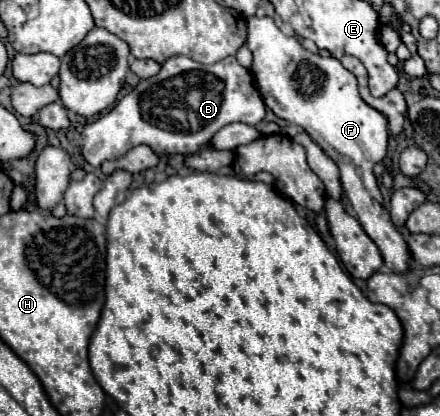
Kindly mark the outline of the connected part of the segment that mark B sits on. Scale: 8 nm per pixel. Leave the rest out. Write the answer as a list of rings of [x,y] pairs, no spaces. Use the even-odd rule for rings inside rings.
[[[186,55],[170,57],[158,75],[142,79],[106,115],[86,125],[80,133],[82,155],[92,167],[120,159],[136,145],[148,145],[154,153],[194,155],[204,149],[214,133],[230,123],[258,125],[266,115],[264,101],[254,87],[252,73],[236,57],[214,65],[202,65]]]

